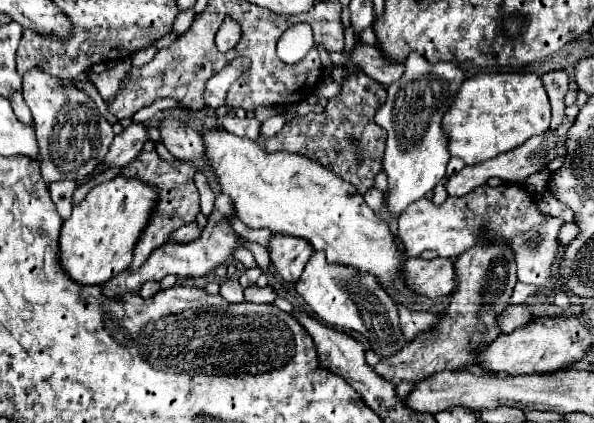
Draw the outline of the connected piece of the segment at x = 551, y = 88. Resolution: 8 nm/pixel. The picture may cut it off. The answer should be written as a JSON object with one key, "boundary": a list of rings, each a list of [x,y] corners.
{"boundary":[[[554,70],[542,74],[540,78],[552,104],[552,128],[556,130],[564,120],[564,96],[568,92],[568,74],[564,70]]]}

